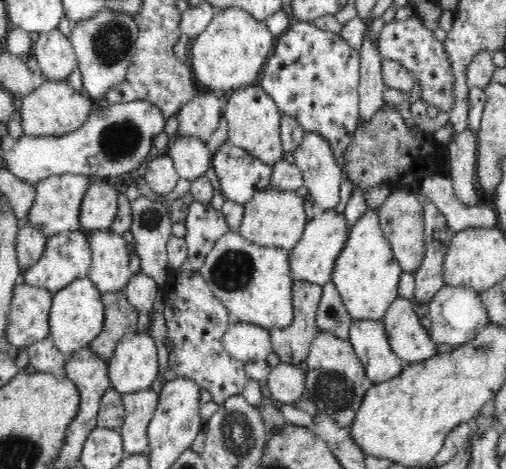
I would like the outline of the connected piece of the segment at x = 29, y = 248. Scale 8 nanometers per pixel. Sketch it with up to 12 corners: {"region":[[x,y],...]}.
{"region":[[29,221],[20,223],[16,253],[20,273],[44,253],[46,240]]}

